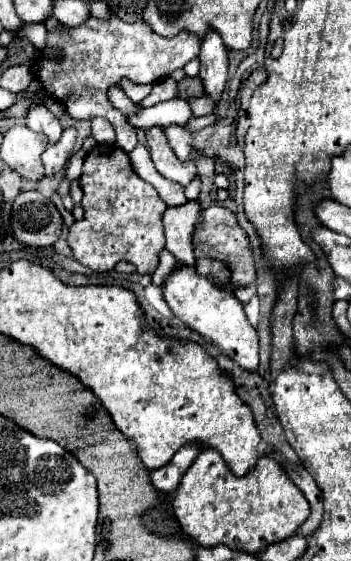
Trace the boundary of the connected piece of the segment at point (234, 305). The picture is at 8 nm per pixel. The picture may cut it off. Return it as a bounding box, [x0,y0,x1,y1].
[162,266,260,372]

